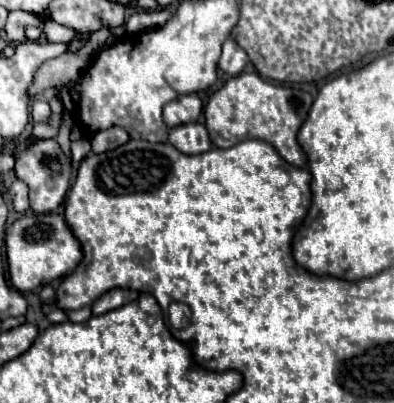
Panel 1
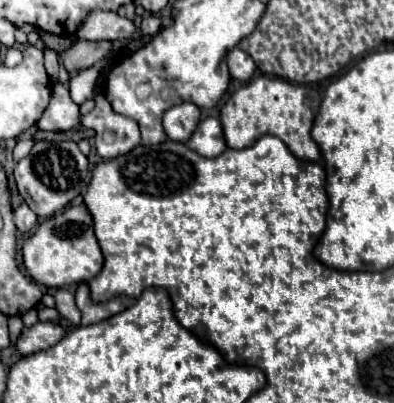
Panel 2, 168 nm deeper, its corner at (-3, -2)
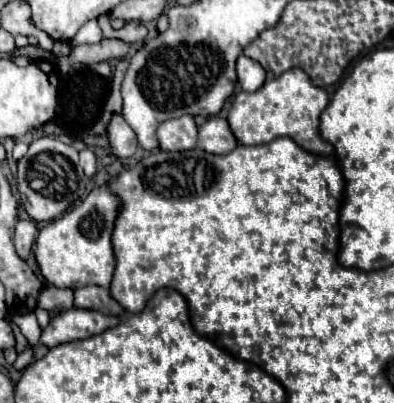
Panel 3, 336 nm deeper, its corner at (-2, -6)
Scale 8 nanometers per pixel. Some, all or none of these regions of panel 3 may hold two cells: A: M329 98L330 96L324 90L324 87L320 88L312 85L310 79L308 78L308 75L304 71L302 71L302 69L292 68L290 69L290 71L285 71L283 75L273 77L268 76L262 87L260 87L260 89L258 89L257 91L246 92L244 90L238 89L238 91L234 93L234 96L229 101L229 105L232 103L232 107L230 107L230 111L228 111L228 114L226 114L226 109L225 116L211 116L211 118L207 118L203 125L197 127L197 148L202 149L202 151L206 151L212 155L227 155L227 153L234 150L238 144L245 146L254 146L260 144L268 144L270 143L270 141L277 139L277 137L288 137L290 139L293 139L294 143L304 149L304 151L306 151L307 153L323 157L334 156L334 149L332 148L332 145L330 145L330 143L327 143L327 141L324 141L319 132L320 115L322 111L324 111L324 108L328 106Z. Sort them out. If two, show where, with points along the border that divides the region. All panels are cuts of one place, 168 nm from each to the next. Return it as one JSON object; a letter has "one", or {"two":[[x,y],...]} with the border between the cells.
{"A":{"two":[[225,116],[229,129],[238,143]]}}

